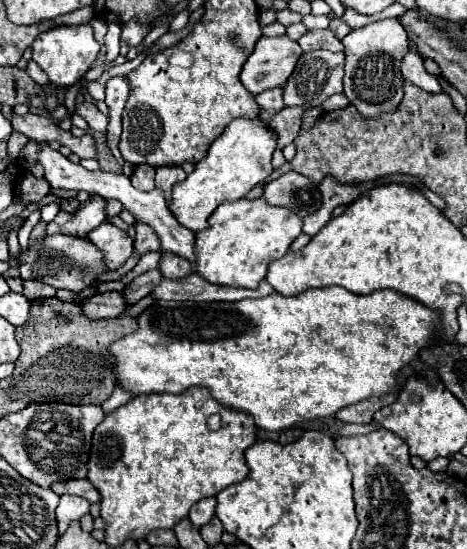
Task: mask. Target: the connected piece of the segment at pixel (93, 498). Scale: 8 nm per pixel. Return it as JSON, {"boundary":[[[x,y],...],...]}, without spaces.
{"boundary":[[[70,479],[70,481],[64,481],[60,485],[52,485],[52,491],[56,495],[78,495],[78,497],[84,497],[88,499],[90,503],[98,503],[100,501],[100,493],[96,491],[96,487],[88,481],[88,479]]]}

